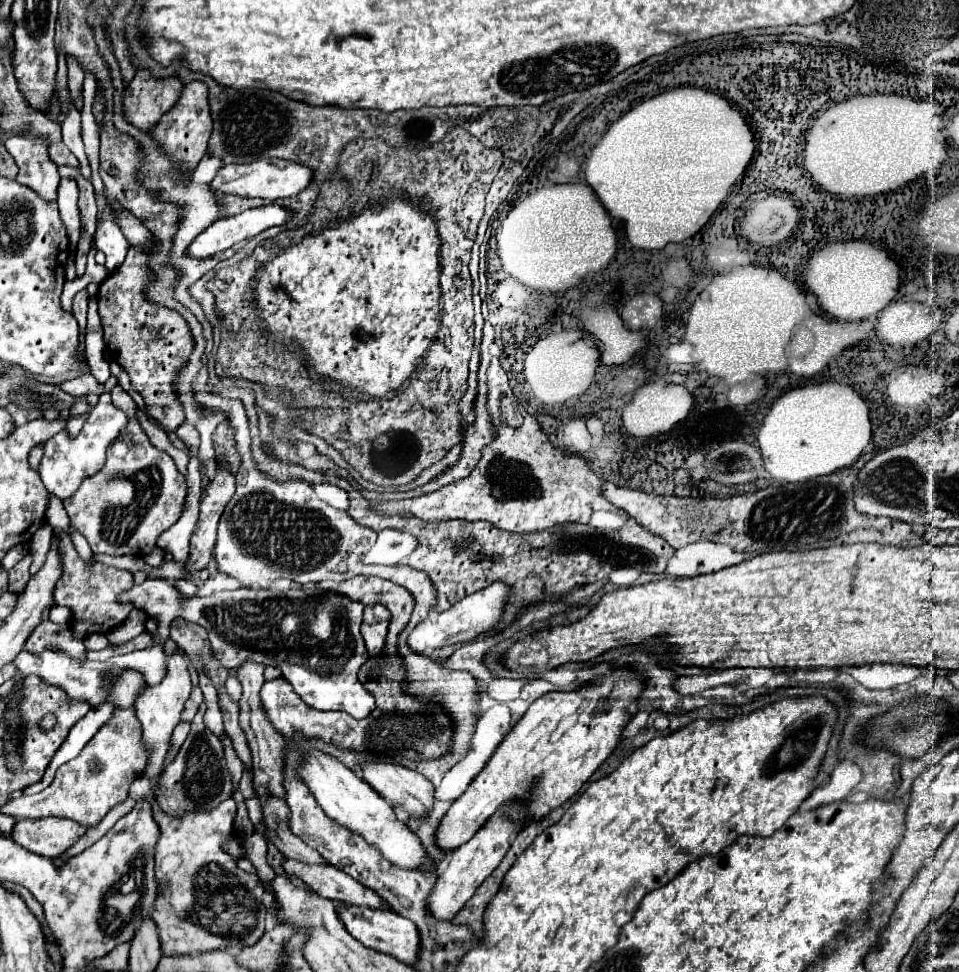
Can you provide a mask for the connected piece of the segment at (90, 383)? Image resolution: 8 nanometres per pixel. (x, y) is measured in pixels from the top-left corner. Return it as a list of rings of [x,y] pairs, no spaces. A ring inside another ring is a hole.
[[[86,374],[86,376],[80,376],[80,378],[74,378],[74,380],[66,380],[60,384],[62,390],[66,390],[68,394],[74,394],[74,396],[82,396],[82,394],[100,394],[104,392],[104,386],[100,386],[94,376]]]

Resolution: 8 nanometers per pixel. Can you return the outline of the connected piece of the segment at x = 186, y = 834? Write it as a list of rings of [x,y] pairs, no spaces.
[[[234,798],[220,802],[210,812],[192,810],[178,818],[162,812],[156,802],[150,804],[154,820],[160,826],[160,838],[156,842],[156,854],[154,854],[154,868],[156,868],[154,878],[158,878],[158,898],[154,900],[152,920],[158,926],[162,952],[168,956],[202,954],[218,948],[224,950],[238,942],[244,942],[246,946],[256,944],[264,934],[266,906],[262,902],[266,892],[262,890],[262,886],[258,886],[258,878],[254,874],[240,870],[236,866],[236,860],[220,848],[220,842],[228,840],[234,832],[234,814],[236,814]]]

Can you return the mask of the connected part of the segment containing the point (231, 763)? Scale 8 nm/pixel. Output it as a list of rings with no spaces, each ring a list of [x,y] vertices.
[[[228,736],[222,738],[222,744],[224,744],[224,756],[226,756],[226,762],[228,762],[228,770],[232,774],[232,782],[234,782],[234,788],[236,788],[238,782],[240,782],[240,776],[242,776],[244,766],[240,764],[240,760],[238,760],[234,748],[232,748],[232,740]]]

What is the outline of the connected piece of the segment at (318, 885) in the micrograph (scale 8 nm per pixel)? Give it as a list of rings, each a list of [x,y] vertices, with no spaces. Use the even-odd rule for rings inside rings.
[[[284,858],[282,868],[286,874],[298,878],[308,888],[312,888],[320,898],[354,904],[354,906],[390,910],[390,906],[382,902],[378,894],[374,894],[372,890],[368,890],[366,886],[362,886],[342,870],[336,870],[328,864],[306,864],[306,862]]]

